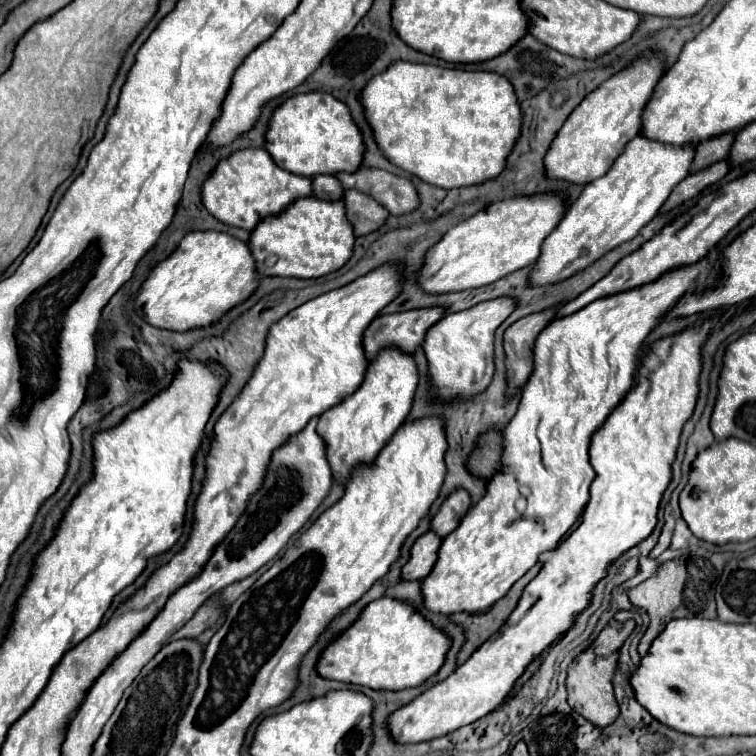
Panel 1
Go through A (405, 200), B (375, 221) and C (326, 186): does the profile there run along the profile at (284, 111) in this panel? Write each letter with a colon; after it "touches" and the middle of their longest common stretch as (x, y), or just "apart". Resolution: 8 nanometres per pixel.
A: touches (349, 172)
B: apart
C: touches (324, 174)

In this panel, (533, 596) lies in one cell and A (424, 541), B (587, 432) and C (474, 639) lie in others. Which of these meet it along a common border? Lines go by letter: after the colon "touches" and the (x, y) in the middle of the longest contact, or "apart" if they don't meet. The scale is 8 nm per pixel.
A: apart
B: touches (590, 443)
C: touches (506, 617)

